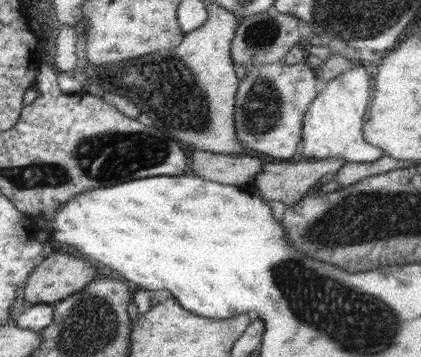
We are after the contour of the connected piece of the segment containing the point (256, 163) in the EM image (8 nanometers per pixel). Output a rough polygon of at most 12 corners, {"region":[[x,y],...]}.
{"region":[[193,152],[191,168],[213,182],[249,188],[264,162],[257,157]]}

